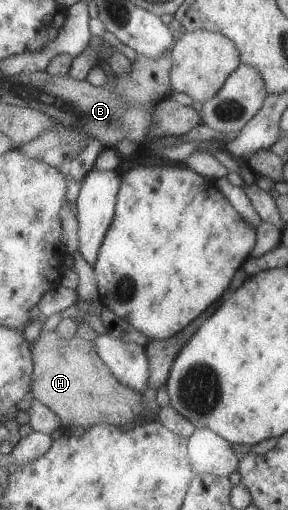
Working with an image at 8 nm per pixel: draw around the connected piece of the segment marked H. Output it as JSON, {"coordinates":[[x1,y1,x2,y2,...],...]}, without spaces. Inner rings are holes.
{"coordinates":[[56,330,45,331,33,346,34,354,34,374,32,395,35,399,50,407,55,414,61,418,62,426,66,431,85,430,92,427,109,424,121,427,127,423,137,422,141,417,145,417,146,406,143,394,131,387,123,385,115,377,115,374,103,362,93,341,75,336,73,339,65,341]]}

